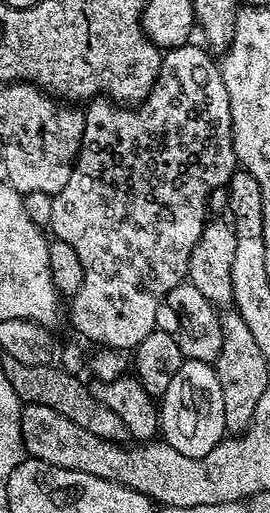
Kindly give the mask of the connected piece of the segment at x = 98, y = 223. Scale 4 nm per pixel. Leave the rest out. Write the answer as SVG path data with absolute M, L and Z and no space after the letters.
M190 43L164 50L159 75L144 101L130 107L128 104L99 96L88 102L87 108L84 110L85 126L81 136L79 155L73 164L71 179L67 179L67 187L63 187L63 191L53 197L48 228L53 231L52 236L56 240L75 247L75 251L79 255L79 263L83 263L83 287L79 287L77 294L68 302L67 313L69 309L70 323L87 340L94 341L94 346L118 351L133 351L136 350L139 343L143 343L143 339L147 339L147 335L151 335L153 330L158 328L157 312L163 309L166 295L188 278L191 251L195 251L195 243L199 243L199 235L203 235L207 224L205 212L209 209L209 196L216 189L224 190L228 186L231 175L236 173L239 168L233 146L233 120L231 119L229 92L223 83L220 64L204 48L202 49L196 43Z

